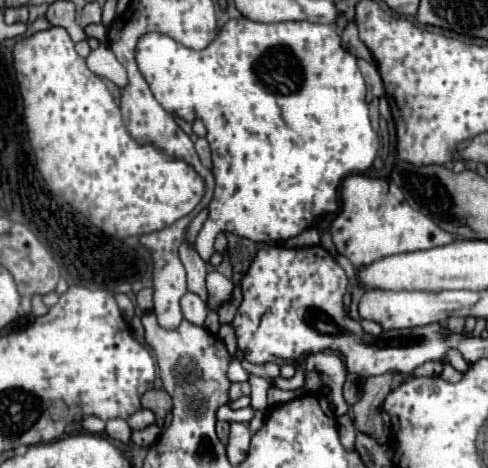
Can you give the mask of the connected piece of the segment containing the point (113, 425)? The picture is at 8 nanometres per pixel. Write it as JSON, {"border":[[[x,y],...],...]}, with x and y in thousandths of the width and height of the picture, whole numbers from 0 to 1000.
{"border":[[[221,895],[217,900],[217,925],[238,938],[238,942],[250,942],[250,947],[262,947],[266,942],[266,925],[270,917],[262,912],[262,904],[254,895]]]}

